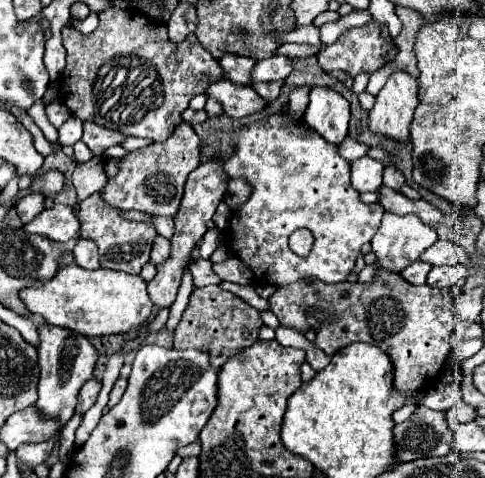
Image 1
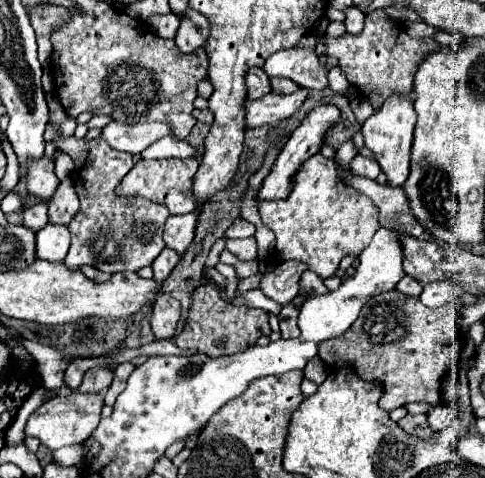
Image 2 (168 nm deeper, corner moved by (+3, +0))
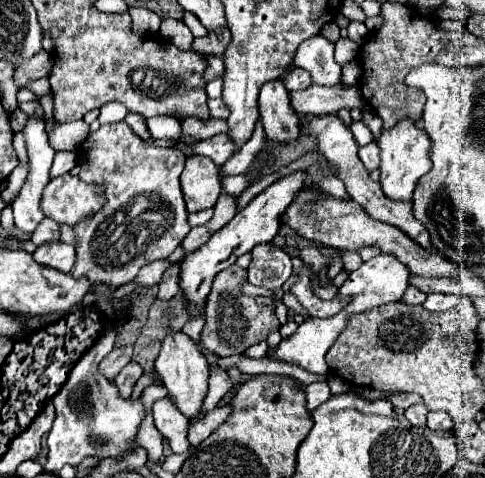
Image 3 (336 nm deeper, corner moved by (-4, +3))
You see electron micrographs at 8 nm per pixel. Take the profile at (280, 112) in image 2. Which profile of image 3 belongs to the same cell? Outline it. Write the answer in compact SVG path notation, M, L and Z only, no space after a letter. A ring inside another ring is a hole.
M308 86L300 92L290 92L290 104L296 114L328 114L340 108L362 108L364 100L358 86Z

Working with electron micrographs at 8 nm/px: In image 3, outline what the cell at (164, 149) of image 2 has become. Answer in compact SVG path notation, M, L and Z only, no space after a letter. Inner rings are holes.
M219 166L219 178L222 188L228 192L228 194L234 194L234 196L240 196L244 192L244 188L248 186L248 178L243 174L236 176L225 176L222 177L221 166Z

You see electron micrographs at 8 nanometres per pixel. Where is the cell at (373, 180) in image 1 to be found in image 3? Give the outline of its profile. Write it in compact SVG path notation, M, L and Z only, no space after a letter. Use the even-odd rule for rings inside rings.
M372 140L372 142L366 144L366 146L362 146L362 148L358 150L358 156L360 156L360 160L364 162L364 166L366 166L368 170L376 170L376 168L380 166L380 148L378 148L376 140Z

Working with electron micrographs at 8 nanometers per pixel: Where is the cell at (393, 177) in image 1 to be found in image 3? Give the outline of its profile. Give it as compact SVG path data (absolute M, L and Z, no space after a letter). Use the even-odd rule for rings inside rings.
M352 122L352 124L350 124L350 130L352 130L354 140L358 142L358 146L364 146L364 144L368 144L368 142L374 140L372 132L370 132L362 122Z

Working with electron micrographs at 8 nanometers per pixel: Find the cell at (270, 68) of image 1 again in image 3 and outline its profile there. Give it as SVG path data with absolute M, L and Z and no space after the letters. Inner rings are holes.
M320 34L312 36L300 44L300 48L294 56L294 66L308 70L313 83L341 86L342 71L334 60L334 42L326 40Z

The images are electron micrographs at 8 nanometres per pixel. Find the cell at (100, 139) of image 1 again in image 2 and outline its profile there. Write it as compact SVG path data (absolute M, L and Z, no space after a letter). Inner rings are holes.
M109 123L101 129L101 139L105 139L113 149L125 153L141 153L153 141L171 133L169 125L163 123Z

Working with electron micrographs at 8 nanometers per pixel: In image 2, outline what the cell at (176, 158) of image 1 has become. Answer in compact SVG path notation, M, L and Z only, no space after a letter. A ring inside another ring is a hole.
M195 157L187 159L161 159L161 161L137 161L133 169L121 179L117 185L117 197L129 199L129 197L145 197L149 201L163 203L171 215L185 215L193 211L195 199L191 195L191 179L199 167L199 161Z

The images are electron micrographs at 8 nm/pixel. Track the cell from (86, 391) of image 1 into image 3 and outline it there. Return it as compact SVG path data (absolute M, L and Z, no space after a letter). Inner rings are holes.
M122 346L122 348L114 348L100 364L100 372L104 372L104 376L108 376L110 380L116 378L116 374L132 360L132 346Z

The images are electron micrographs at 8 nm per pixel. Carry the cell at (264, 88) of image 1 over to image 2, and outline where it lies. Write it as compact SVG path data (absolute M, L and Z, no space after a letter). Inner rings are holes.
M283 77L271 79L271 91L273 93L295 93L297 89L299 89L297 83L293 83L289 79L283 79Z

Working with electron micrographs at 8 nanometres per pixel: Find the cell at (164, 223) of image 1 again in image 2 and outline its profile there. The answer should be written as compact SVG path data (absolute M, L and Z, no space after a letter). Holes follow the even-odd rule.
M195 213L167 217L165 229L163 229L163 241L165 241L165 245L169 249L173 249L175 253L181 253L183 255L185 249L193 241L195 225L197 225L197 215Z

